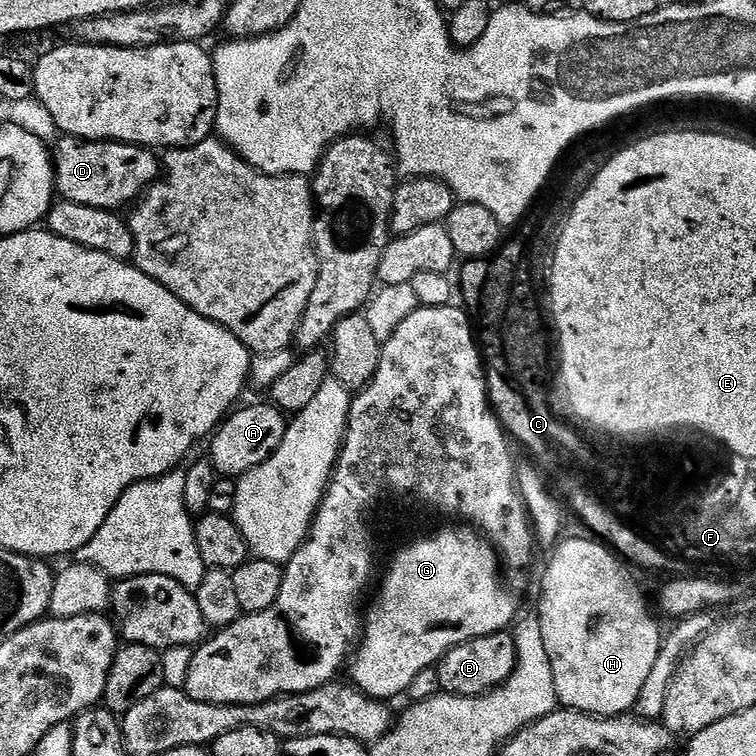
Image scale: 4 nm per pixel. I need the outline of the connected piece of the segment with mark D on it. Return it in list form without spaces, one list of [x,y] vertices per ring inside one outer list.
[[[69,135],[60,139],[64,140],[58,141],[56,148],[54,144],[54,188],[63,199],[75,204],[105,208],[108,212],[127,209],[135,205],[161,175],[162,164],[157,153],[139,144],[89,142]]]

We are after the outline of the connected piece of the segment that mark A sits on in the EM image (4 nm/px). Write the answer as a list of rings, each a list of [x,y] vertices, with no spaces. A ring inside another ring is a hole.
[[[271,402],[248,404],[245,408],[239,408],[237,407],[217,427],[210,440],[212,443],[212,453],[210,453],[212,465],[215,466],[217,473],[224,478],[239,478],[252,472],[258,466],[262,466],[276,453],[278,446],[282,446],[282,438],[290,423],[289,417]]]

